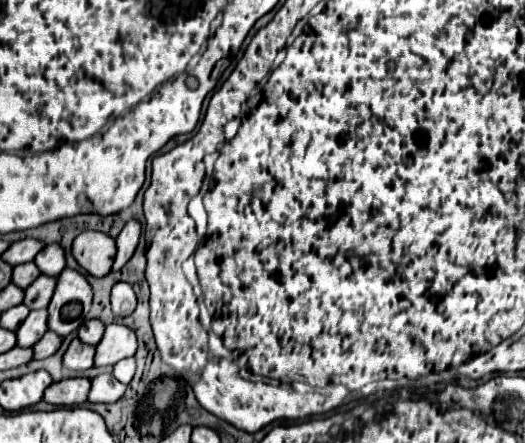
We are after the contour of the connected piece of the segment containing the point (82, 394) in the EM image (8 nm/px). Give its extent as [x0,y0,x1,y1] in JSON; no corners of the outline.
[44,378,90,406]

